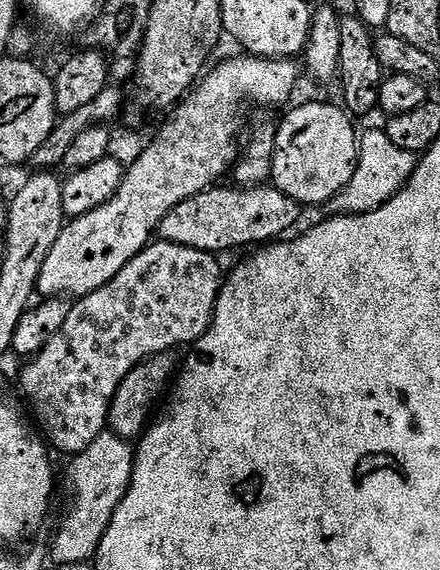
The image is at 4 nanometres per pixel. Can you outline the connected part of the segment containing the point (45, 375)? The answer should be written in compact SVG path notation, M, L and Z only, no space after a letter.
M158 239L146 246L140 255L132 258L126 266L108 283L104 283L104 287L100 287L96 291L92 291L87 297L77 298L71 304L68 311L68 319L64 319L64 327L60 327L60 331L56 331L56 335L52 335L52 339L48 339L48 347L44 347L44 351L40 351L37 357L31 357L25 362L26 365L22 369L22 389L21 392L26 392L25 400L30 400L29 408L34 408L33 416L38 416L37 424L42 424L41 432L44 434L45 440L51 446L54 445L62 453L70 453L69 455L77 455L84 452L92 443L92 439L96 439L101 433L107 432L108 422L110 419L110 404L116 395L116 391L120 387L120 383L124 383L124 379L130 372L137 367L142 361L146 361L149 357L154 357L158 353L170 353L174 351L177 345L189 346L198 338L205 335L210 329L210 324L214 318L214 308L218 302L218 292L222 290L222 282L224 280L224 269L218 266L219 258L212 253L205 253L199 249L192 247L180 247L173 245L167 241Z

